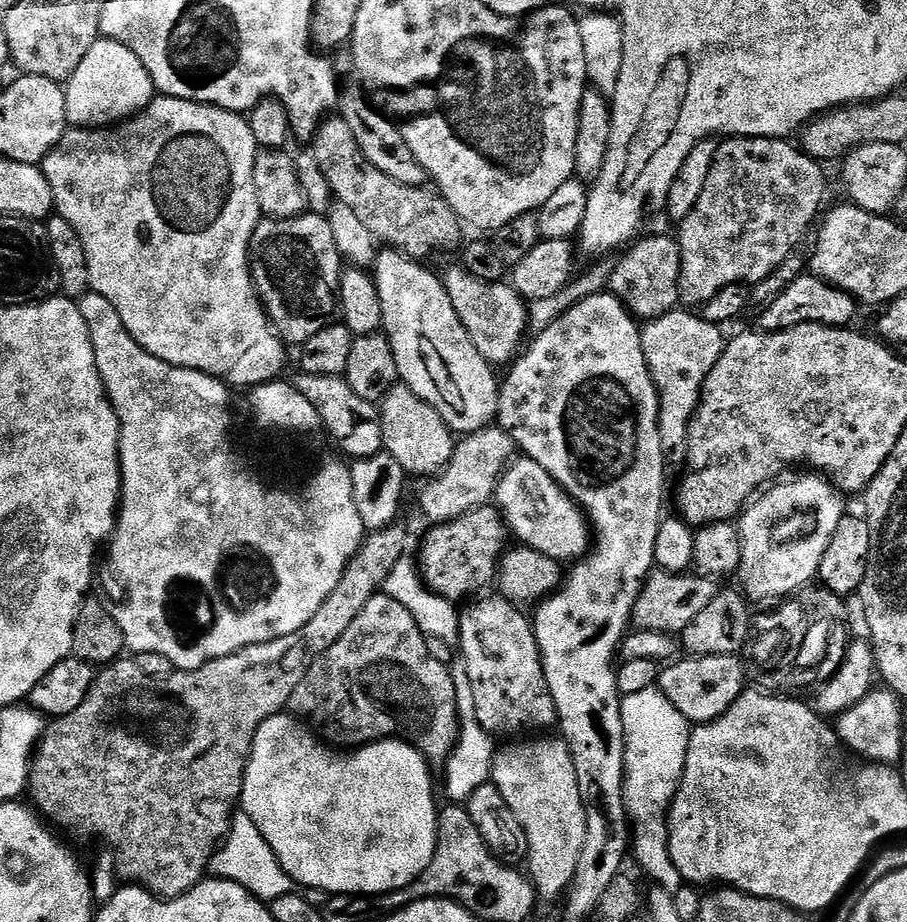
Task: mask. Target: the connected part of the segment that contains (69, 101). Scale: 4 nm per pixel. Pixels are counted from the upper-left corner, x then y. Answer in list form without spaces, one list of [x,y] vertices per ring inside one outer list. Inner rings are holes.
[[[99,39],[94,46],[90,46],[90,54],[82,58],[82,66],[74,70],[74,74],[66,82],[66,114],[68,122],[74,128],[106,128],[115,126],[141,112],[152,103],[157,90],[152,85],[150,74],[146,74],[146,66],[138,62],[138,54],[126,50],[113,40]]]

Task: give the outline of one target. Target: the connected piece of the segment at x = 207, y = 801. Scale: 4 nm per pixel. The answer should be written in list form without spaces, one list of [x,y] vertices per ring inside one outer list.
[[[400,526],[384,528],[381,532],[371,533],[365,539],[364,545],[358,550],[355,558],[348,563],[348,569],[345,570],[342,582],[334,590],[334,594],[330,594],[330,598],[322,602],[318,614],[314,614],[314,618],[310,618],[310,622],[306,622],[306,626],[302,626],[302,630],[294,634],[280,636],[265,644],[251,644],[226,658],[211,660],[209,664],[198,670],[189,672],[175,670],[169,676],[147,676],[132,658],[121,658],[114,664],[101,667],[82,706],[78,706],[78,710],[74,710],[69,716],[53,719],[45,727],[44,734],[40,737],[39,744],[36,745],[30,769],[30,796],[32,792],[33,801],[31,800],[31,803],[36,811],[49,825],[57,829],[65,828],[66,831],[77,832],[80,836],[97,836],[98,839],[105,840],[109,844],[105,845],[115,853],[116,874],[121,881],[144,888],[152,895],[166,900],[177,900],[179,896],[192,891],[201,880],[205,879],[212,857],[216,855],[228,831],[232,828],[232,818],[236,815],[240,804],[240,795],[244,789],[244,775],[248,769],[248,759],[252,756],[252,743],[256,737],[256,731],[260,729],[262,722],[266,722],[272,716],[281,715],[287,709],[294,690],[298,690],[298,686],[312,669],[312,663],[319,656],[323,656],[326,650],[330,650],[330,646],[334,646],[334,642],[338,642],[338,638],[342,638],[346,630],[350,630],[350,622],[354,622],[354,618],[362,614],[362,606],[366,606],[366,602],[370,602],[370,598],[377,596],[383,589],[386,578],[390,578],[390,570],[394,570],[398,558],[405,556],[408,551],[408,536],[400,529]]]

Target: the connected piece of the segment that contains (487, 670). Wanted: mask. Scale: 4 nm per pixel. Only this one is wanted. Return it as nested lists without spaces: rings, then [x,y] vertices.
[[[490,596],[490,604],[476,608],[472,616],[480,616],[476,618],[480,620],[476,626],[480,638],[466,644],[460,656],[470,676],[480,725],[496,738],[518,738],[537,733],[534,731],[540,728],[553,727],[557,723],[556,707],[545,680],[533,621],[501,596]]]

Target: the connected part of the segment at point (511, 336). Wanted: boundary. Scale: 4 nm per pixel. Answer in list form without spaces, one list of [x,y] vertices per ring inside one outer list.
[[[458,264],[446,274],[443,273],[442,279],[462,326],[466,328],[470,340],[478,348],[482,358],[488,360],[492,366],[511,365],[525,343],[524,334],[529,331],[528,304],[524,297],[519,296],[515,288],[507,283],[486,284]]]

